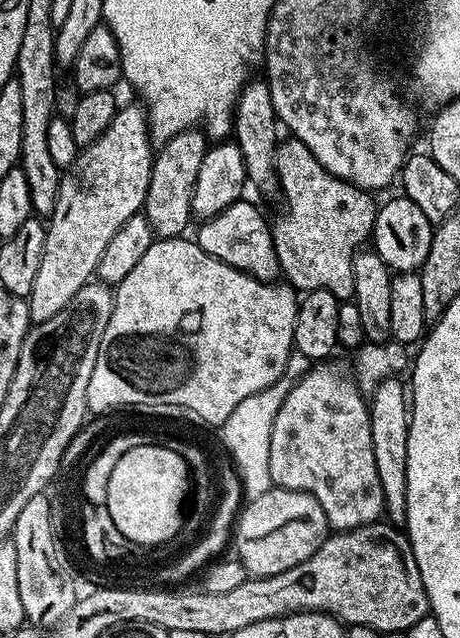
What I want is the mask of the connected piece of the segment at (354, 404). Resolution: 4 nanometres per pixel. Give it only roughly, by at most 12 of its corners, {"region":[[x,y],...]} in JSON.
{"region":[[326,361],[272,421],[274,487],[335,532],[379,522],[367,396]]}

